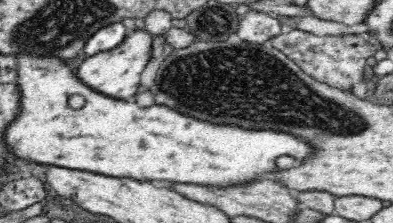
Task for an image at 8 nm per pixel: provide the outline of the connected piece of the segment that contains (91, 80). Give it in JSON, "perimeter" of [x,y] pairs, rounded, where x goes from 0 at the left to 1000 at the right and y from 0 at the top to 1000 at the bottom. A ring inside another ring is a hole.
{"perimeter":[[[344,126],[293,220],[224,251],[201,296],[193,332],[226,395],[282,439],[323,448],[349,422],[359,323],[389,247],[389,161],[366,130]]]}

